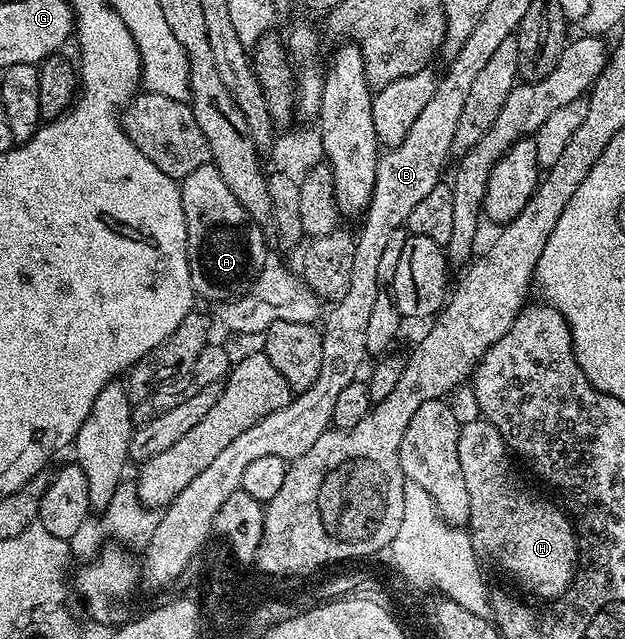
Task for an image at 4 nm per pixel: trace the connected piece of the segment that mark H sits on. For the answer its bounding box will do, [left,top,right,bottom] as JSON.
[458,418,578,601]

